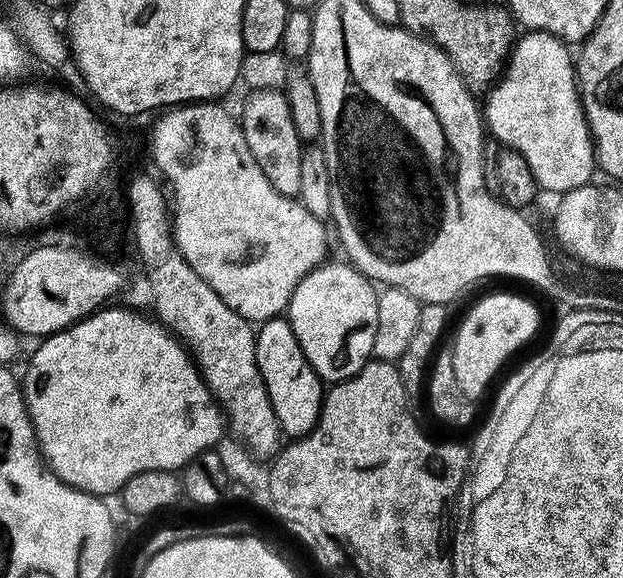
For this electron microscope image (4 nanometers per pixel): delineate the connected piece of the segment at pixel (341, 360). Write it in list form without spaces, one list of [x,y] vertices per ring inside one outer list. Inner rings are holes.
[[[346,261],[324,262],[298,282],[287,319],[310,366],[324,383],[351,379],[370,361],[377,332],[379,292],[370,279]]]

